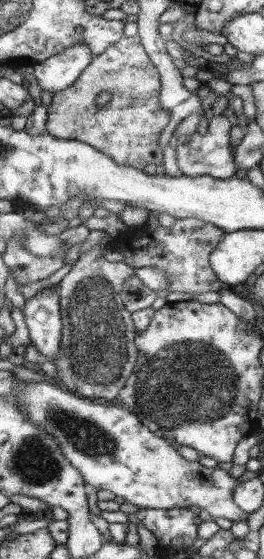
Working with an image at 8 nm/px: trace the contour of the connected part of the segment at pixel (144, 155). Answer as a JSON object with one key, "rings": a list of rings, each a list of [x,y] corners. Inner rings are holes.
{"rings":[[[138,35],[134,37],[124,36],[121,41],[111,45],[105,53],[93,57],[90,66],[70,86],[69,89],[54,93],[52,102],[47,107],[46,132],[53,134],[55,138],[63,140],[78,140],[85,142],[95,150],[101,150],[109,158],[113,158],[119,166],[132,166],[142,170],[147,164],[163,164],[163,152],[159,147],[160,133],[169,124],[171,111],[164,110],[161,105],[159,88],[159,72],[154,66],[153,60],[146,53]],[[102,92],[111,93],[111,100],[107,104],[97,106],[95,99]]]}

